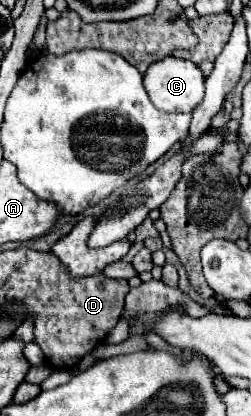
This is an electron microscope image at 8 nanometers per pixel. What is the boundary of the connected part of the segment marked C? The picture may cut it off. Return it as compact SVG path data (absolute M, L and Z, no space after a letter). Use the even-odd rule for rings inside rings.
M174 55L154 61L144 73L144 87L150 95L150 101L160 111L166 111L166 113L192 113L196 105L204 99L204 81L206 77L196 63L188 59L178 59Z

